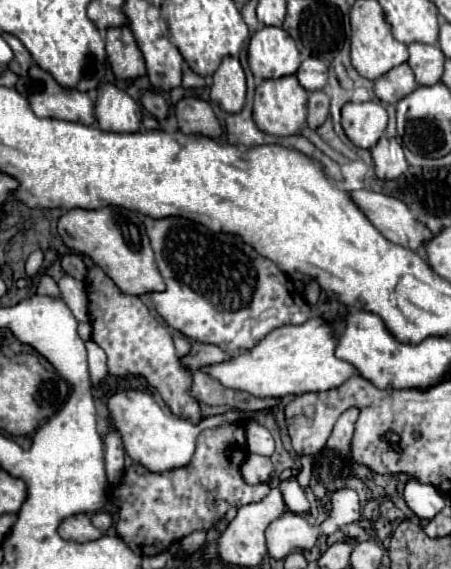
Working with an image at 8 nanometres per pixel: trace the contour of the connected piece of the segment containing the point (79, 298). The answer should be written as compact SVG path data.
M65 274L57 284L59 284L59 290L61 290L61 298L73 310L75 318L79 322L85 322L87 318L85 318L85 290L83 290L83 282L79 282L77 278Z

